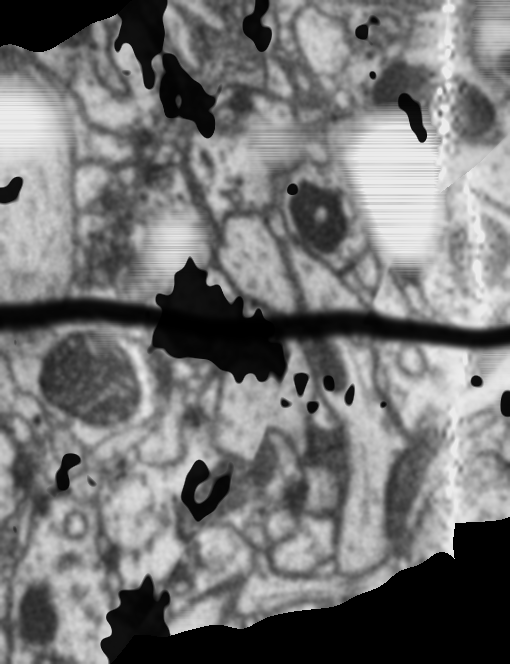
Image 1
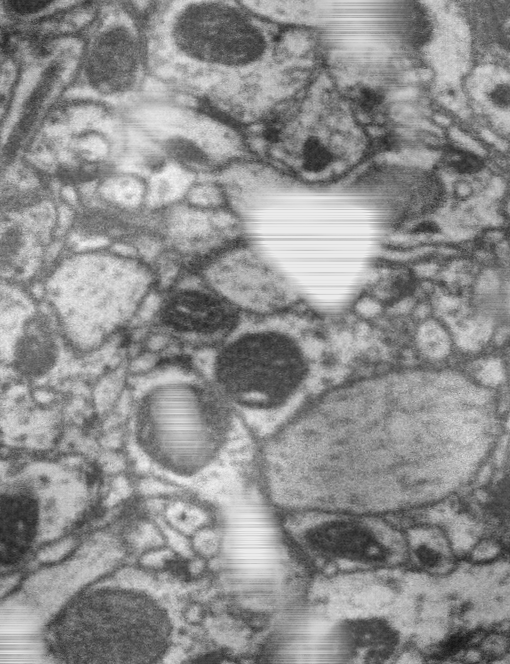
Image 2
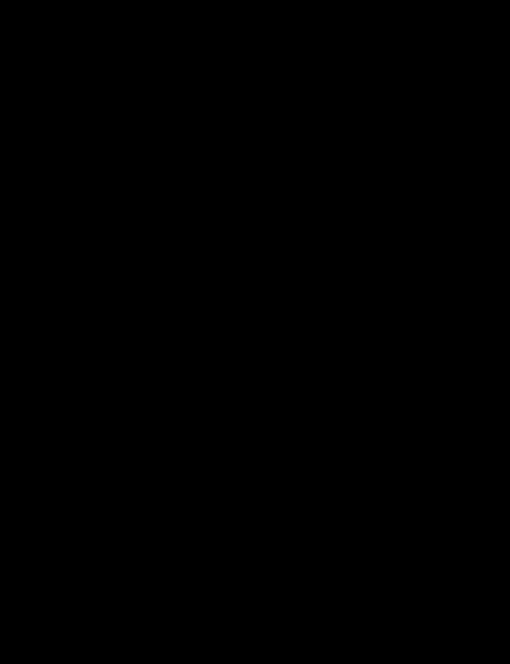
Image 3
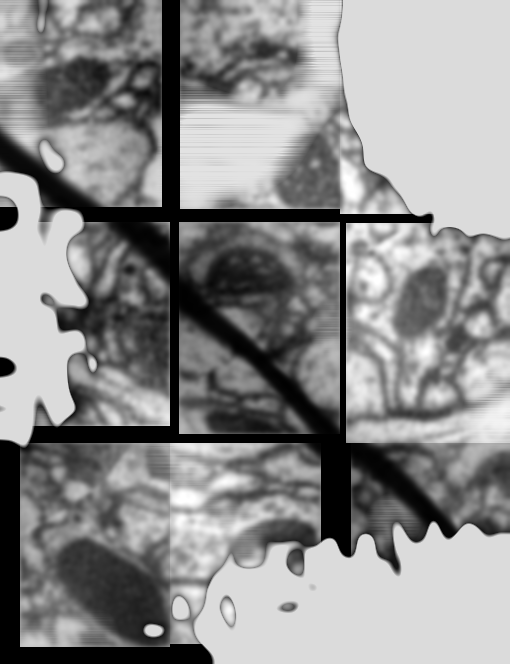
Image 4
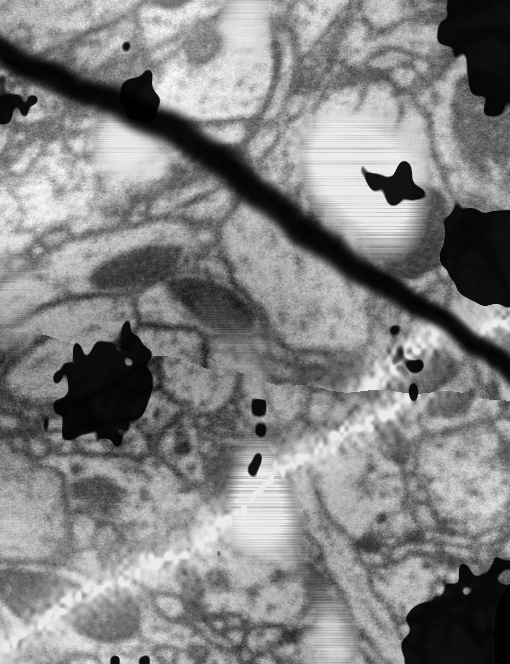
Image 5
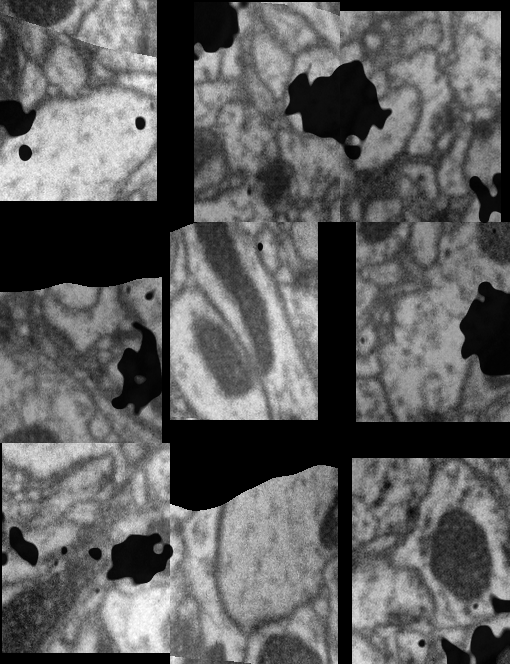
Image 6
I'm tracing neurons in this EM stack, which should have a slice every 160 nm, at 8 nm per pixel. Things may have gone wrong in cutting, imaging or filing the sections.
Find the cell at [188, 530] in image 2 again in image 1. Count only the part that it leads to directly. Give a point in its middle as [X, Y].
[5, 399]

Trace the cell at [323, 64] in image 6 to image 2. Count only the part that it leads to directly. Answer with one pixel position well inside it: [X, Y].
[261, 279]

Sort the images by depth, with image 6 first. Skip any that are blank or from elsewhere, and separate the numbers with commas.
6, 5, 4, 1, 2

